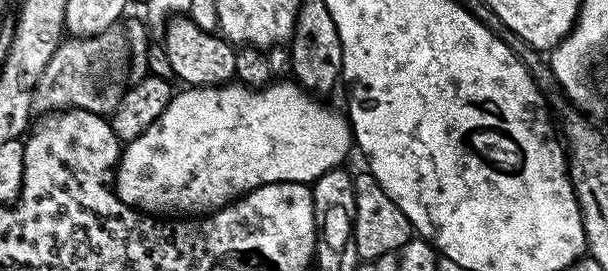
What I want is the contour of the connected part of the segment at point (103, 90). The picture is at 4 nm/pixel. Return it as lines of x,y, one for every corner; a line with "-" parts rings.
119,27
108,28
102,34
65,39
54,50
38,86
34,90
33,105
40,110
77,108
102,117
116,111
130,84
128,37

